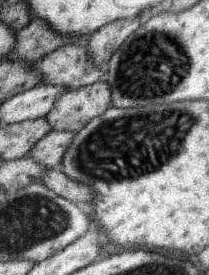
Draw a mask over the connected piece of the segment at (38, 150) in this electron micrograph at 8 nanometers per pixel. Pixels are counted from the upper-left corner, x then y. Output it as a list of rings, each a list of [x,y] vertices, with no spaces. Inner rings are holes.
[[[51,130],[35,142],[28,155],[44,167],[56,169],[75,134],[69,130]]]

